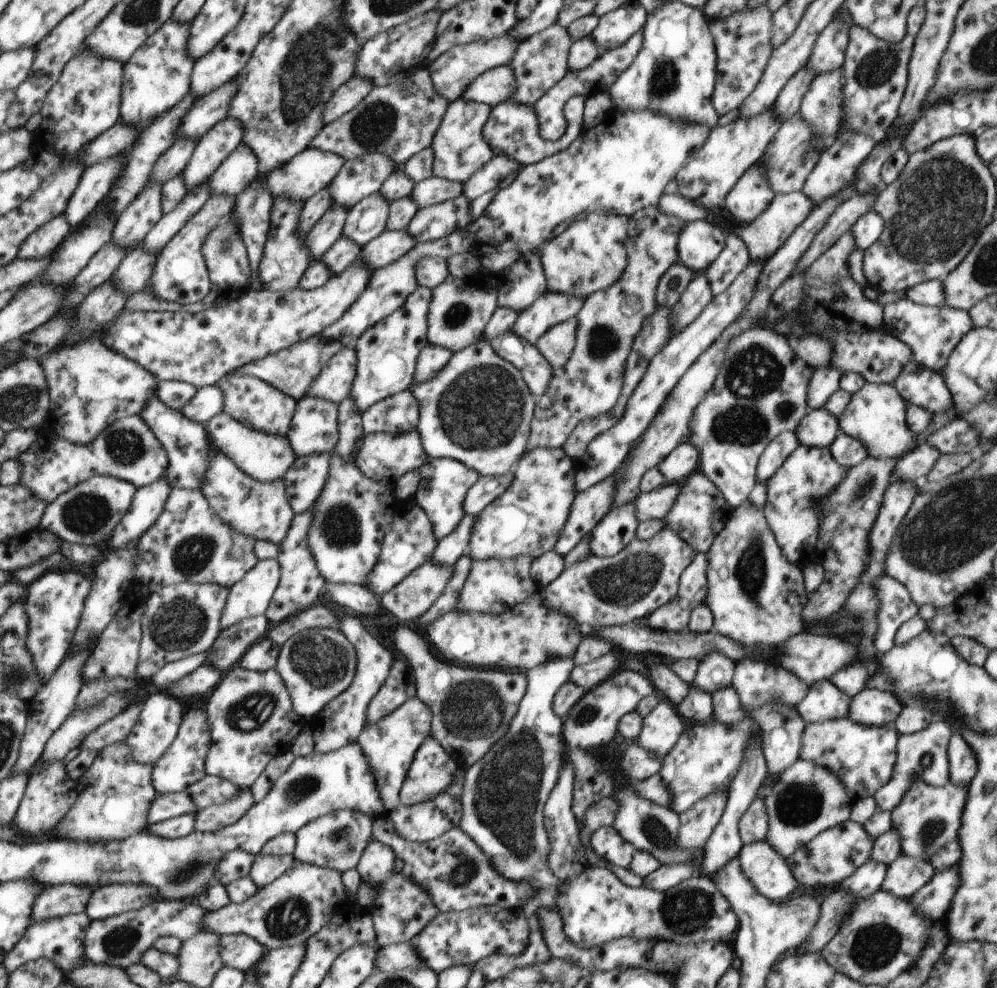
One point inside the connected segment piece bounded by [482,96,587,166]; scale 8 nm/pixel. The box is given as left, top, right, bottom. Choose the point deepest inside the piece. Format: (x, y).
(511, 130)

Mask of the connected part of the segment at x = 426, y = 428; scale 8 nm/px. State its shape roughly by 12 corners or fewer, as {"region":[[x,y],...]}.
{"region":[[481,340],[413,383],[428,457],[526,453],[537,398]]}

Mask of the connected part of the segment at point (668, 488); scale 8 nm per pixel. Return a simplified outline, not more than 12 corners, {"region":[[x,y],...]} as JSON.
{"region":[[665,484],[640,493],[634,502],[642,523],[664,519],[680,486]]}

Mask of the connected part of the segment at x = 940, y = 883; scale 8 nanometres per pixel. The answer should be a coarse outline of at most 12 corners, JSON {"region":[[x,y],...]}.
{"region":[[958,864],[935,872],[910,904],[920,916],[945,921],[956,890]]}

